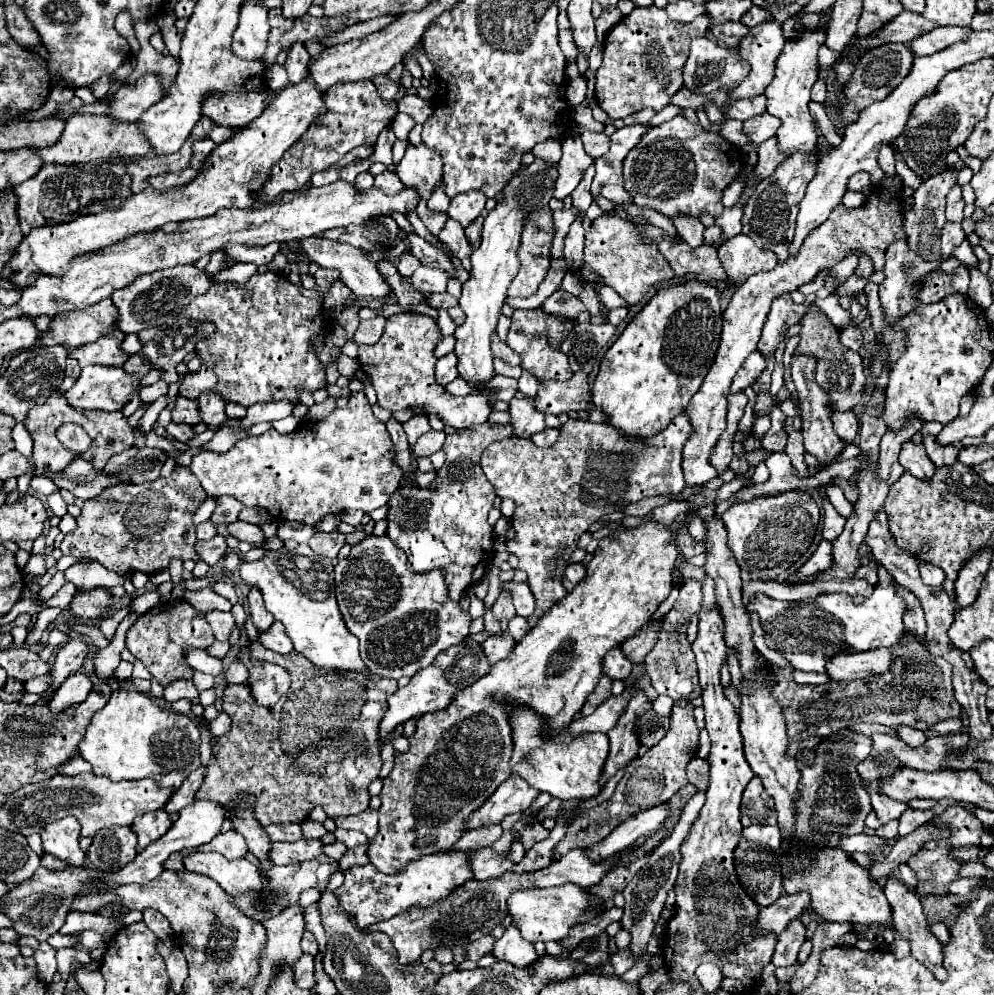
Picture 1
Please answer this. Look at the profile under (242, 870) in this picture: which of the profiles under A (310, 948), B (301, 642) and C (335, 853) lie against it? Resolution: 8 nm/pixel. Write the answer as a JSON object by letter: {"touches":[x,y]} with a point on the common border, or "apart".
{"A":"apart","B":"apart","C":"apart"}

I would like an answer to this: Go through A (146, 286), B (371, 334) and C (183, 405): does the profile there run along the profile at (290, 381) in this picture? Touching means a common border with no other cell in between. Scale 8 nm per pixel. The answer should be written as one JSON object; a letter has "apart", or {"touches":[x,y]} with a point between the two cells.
{"A":{"touches":[198,296]},"B":"apart","C":{"touches":[188,397]}}

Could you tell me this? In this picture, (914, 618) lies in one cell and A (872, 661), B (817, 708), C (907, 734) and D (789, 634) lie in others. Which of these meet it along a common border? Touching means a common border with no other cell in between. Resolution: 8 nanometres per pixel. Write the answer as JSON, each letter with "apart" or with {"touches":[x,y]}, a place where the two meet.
{"A":"apart","B":{"touches":[917,637]},"C":"apart","D":{"touches":[906,607]}}

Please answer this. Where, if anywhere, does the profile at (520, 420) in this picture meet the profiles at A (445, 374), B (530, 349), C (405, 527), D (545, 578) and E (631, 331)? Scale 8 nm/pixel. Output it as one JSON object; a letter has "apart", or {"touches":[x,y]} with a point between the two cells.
{"A":"apart","B":"apart","C":{"touches":[511,428]},"D":{"touches":[521,437]},"E":"apart"}

